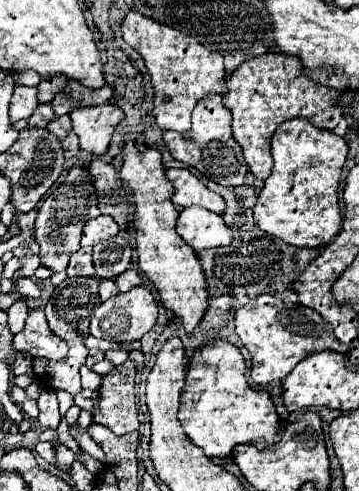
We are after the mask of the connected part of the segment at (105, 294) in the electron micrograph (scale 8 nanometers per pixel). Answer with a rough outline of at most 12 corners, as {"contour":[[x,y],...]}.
{"contour":[[100,280],[100,300],[118,296],[114,280]]}

